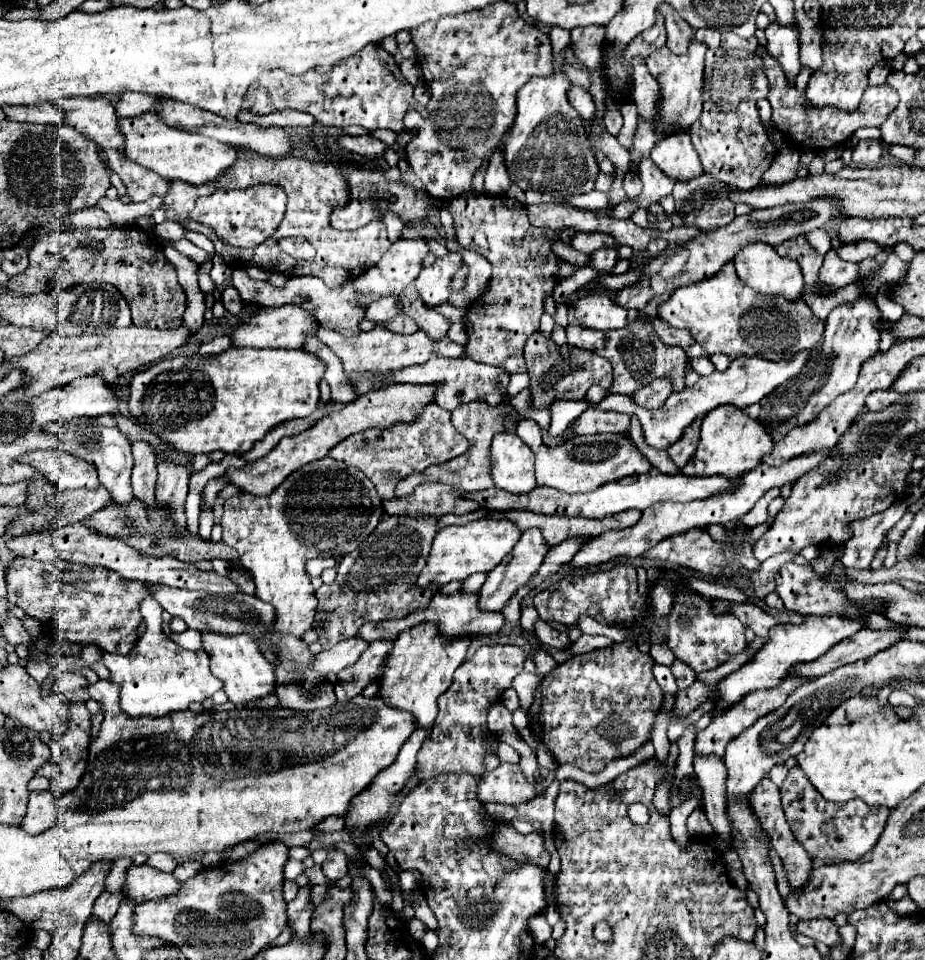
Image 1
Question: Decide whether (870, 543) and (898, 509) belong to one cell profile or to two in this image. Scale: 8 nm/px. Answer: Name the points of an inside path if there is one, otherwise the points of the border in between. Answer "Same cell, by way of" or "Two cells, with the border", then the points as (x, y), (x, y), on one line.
Same cell, by way of (883, 526)

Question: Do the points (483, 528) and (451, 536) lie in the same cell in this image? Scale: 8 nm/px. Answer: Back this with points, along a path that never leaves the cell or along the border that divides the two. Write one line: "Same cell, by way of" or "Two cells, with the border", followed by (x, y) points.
Same cell, by way of (467, 530)

